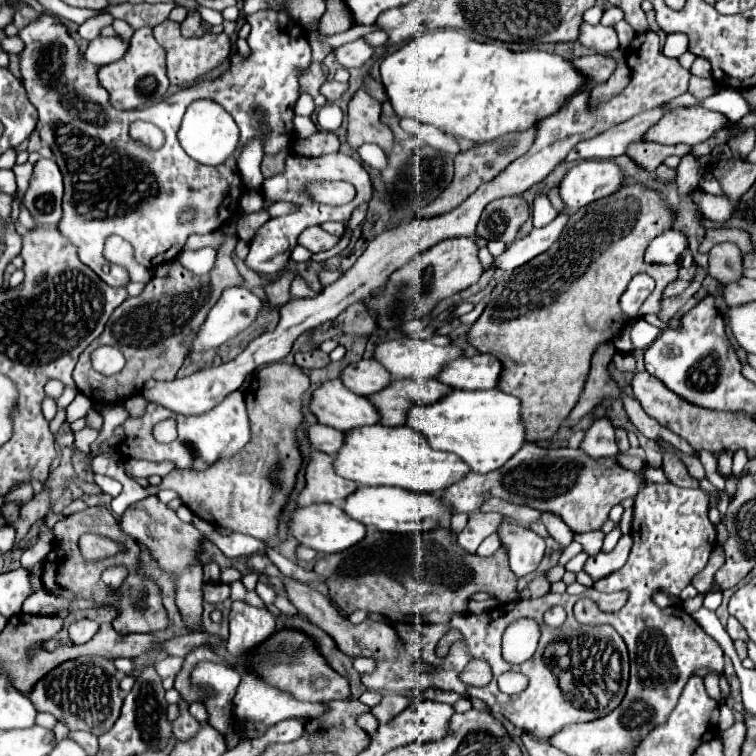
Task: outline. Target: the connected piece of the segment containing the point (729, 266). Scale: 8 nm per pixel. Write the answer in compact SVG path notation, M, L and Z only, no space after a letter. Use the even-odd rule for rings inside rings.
M722 242L710 250L710 274L716 280L724 284L734 284L744 276L742 272L744 272L744 260L736 244Z

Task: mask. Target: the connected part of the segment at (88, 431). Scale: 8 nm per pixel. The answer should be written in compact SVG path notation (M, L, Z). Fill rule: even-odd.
M84 428L84 430L80 430L80 432L76 432L74 434L74 444L76 444L76 448L78 450L82 450L82 452L90 452L90 446L92 446L92 442L96 442L98 440L98 436L100 436L100 432L98 430L92 430L92 428Z

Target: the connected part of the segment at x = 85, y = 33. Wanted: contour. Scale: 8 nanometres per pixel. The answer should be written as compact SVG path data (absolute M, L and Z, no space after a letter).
M98 14L98 16L94 16L94 18L88 18L84 24L80 24L78 26L78 34L82 36L82 38L86 38L86 40L94 40L94 38L98 38L100 36L100 32L102 32L102 28L104 26L110 26L114 22L114 18L110 16L110 14Z

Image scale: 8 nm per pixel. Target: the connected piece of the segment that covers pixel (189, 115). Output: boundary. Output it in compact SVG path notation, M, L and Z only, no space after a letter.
M196 100L196 102L192 102L192 106L188 106L188 110L182 118L182 126L178 130L178 140L180 140L180 146L184 148L184 152L188 152L196 162L216 166L216 164L224 162L224 158L228 158L228 154L232 154L232 150L236 150L238 134L240 132L238 132L236 122L230 118L230 114L222 106L216 106L216 102L208 102L208 100Z

